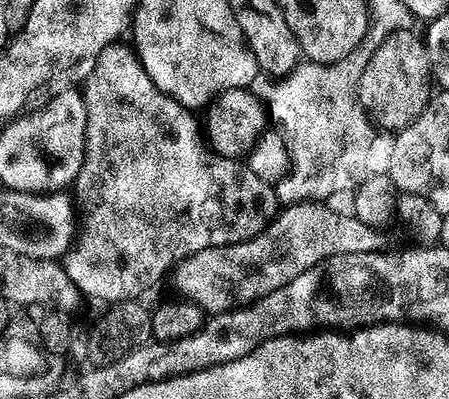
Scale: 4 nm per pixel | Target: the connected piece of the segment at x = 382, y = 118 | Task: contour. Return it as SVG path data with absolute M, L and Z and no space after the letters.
M411 29L388 34L374 47L358 83L358 103L379 129L401 130L426 108L432 95L430 63L423 39Z

